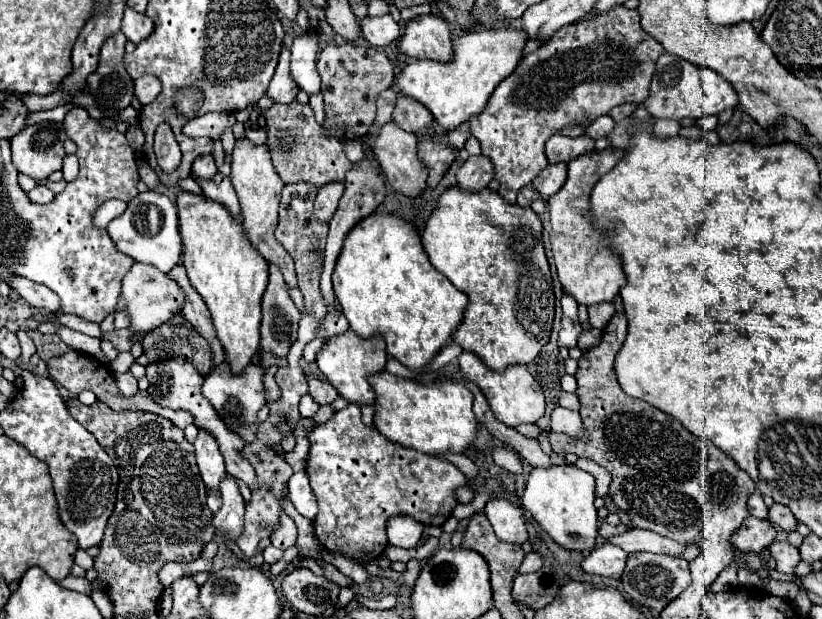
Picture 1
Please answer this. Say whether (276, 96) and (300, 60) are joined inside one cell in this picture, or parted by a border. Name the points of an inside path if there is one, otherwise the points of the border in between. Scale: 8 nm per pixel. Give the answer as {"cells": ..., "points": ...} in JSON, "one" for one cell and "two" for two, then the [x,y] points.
{"cells":"two","points":[[290,49],[290,73],[292,79],[295,81],[295,84],[297,84],[298,89],[300,90]]}

